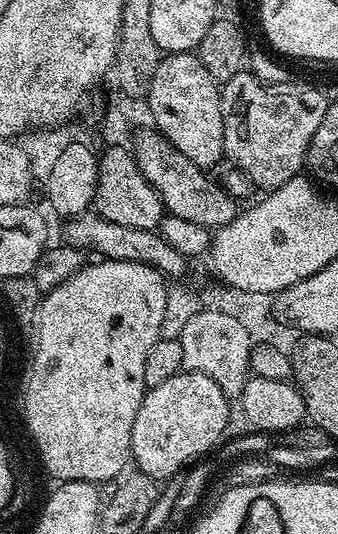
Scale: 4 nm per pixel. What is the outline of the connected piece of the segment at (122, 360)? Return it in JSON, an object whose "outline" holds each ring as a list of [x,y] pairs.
{"outline":[[[95,260],[92,266],[84,265],[65,284],[43,295],[38,353],[26,388],[26,409],[38,439],[34,449],[63,479],[104,484],[110,478],[118,479],[128,469],[133,420],[137,420],[147,390],[145,360],[149,348],[161,336],[167,287],[164,275],[149,264]]]}

